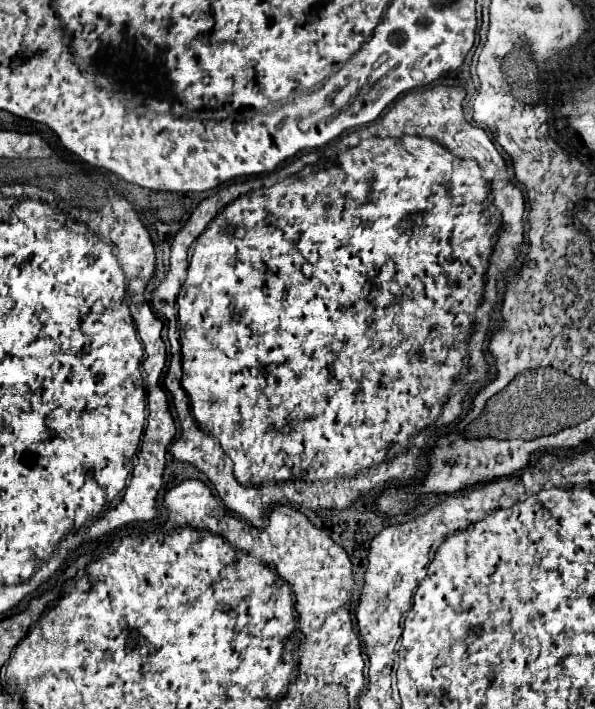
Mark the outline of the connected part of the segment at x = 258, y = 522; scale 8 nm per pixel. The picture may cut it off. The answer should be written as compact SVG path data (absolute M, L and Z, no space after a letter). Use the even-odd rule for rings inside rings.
M437 85L437 86L434 86L434 88L422 88L422 90L410 90L410 92L406 92L406 94L404 94L404 96L400 96L400 98L398 98L398 100L396 100L396 102L394 102L394 104L392 104L392 108L390 108L390 110L388 110L388 112L386 112L386 114L384 114L384 116L382 116L382 118L380 118L380 120L378 120L378 122L374 122L374 124L372 124L372 126L368 126L368 132L370 132L370 134L372 134L372 136L370 136L370 138L366 138L366 140L362 140L362 142L360 142L360 144L358 144L358 146L354 146L354 148L348 148L348 150L344 150L344 152L340 152L340 154L338 154L338 156L336 156L336 158L324 158L324 162L316 162L316 164L312 164L312 166L306 166L306 168L304 168L304 170L300 170L300 172L298 172L298 174L294 174L294 176L288 176L288 178L286 178L286 180L282 180L282 182L278 182L278 184L274 184L274 186L270 186L270 188L262 188L262 190L254 190L254 188L260 188L260 186L264 186L264 176L262 176L262 178L252 178L252 180L244 180L244 182L232 182L232 184L228 184L228 186L224 186L224 188L220 188L220 190L218 190L218 194L214 194L214 196L210 196L210 198L206 198L206 200L204 200L204 202L202 202L202 204L200 204L200 206L198 206L198 208L196 208L196 210L194 210L194 212L192 212L192 218L190 218L190 220L188 220L188 222L186 222L186 224L184 224L184 228L182 228L182 230L180 230L180 232L178 232L178 234L176 234L176 236L174 236L174 242L172 242L172 258L170 258L170 272L168 272L168 276L166 276L166 278L164 278L164 280L162 280L162 284L160 284L160 286L158 286L158 288L156 288L156 290L154 290L154 296L152 296L152 304L154 304L154 310L156 310L156 312L164 312L164 316L166 316L166 320L170 320L170 324L168 324L168 328L170 328L170 332L168 332L168 340L170 340L170 346L180 346L180 344L182 344L182 354L180 354L180 348L170 348L170 366L168 366L168 372L166 372L166 378L164 378L164 386L166 386L166 388L168 388L168 390L170 390L170 394L172 394L172 400L174 400L174 406L176 406L176 414L178 414L178 420L180 420L180 426L182 426L182 434L180 434L180 438L178 438L178 440L176 440L176 442L174 442L174 444L172 444L172 454L174 454L174 458L176 458L176 460L182 460L182 462L188 462L188 464L194 464L194 466L196 466L196 468L198 468L198 470L202 470L202 472L204 472L204 474L206 474L206 476L208 476L208 478L210 478L210 482L214 482L214 488L216 488L216 492L220 492L220 494L222 494L222 502L224 502L224 504L226 504L226 508L230 508L230 510L232 510L232 512L236 512L236 514L240 514L240 516L242 516L242 518L246 518L246 520L248 520L248 522L250 522L250 524L254 524L254 526L264 526L264 512L266 512L266 511L267 511L267 509L268 509L268 508L269 508L269 507L270 507L270 506L272 506L272 505L273 505L273 504L276 504L276 503L278 503L278 502L280 502L280 501L281 501L281 500L288 500L288 502L292 502L292 504L298 504L298 506L304 506L304 508L310 508L310 510L326 510L326 508L336 508L336 510L344 510L344 508L348 508L348 506L352 506L352 502L354 502L354 500L356 500L356 498L358 498L358 496L360 496L360 494L366 494L366 492L368 492L368 490L372 490L372 488L376 488L376 486L384 486L384 484L388 484L388 482L392 482L392 480L396 480L396 478L414 478L414 476L416 476L416 474L418 474L418 470L420 470L420 454L422 454L422 450L424 450L424 446L426 446L426 442L428 442L428 440L434 440L434 438L436 438L436 436L438 436L438 434L440 434L440 432L442 432L442 428L444 428L444 426L446 426L446 424L450 424L450 422L452 422L452 420L456 420L456 418L458 418L458 416L460 416L460 410L462 410L462 406L460 406L460 404L462 404L462 400L464 400L464 396L466 396L466 392L468 392L468 388L470 388L470 384L474 384L474 382L476 382L476 380L482 380L482 378L486 378L486 360L484 360L484 340L486 340L486 334L488 334L488 326L490 326L490 310L492 310L492 306L494 306L494 302L496 302L496 298L484 298L484 302L482 302L482 306L480 306L480 300L482 300L482 294L484 294L484 274L486 274L486 270L488 270L488 264L490 264L490 262L488 262L488 258L490 258L490 254L492 254L492 246L494 246L494 254L516 254L516 248L518 248L518 246L520 246L520 242L522 242L522 214L524 214L524 198L522 198L522 192L520 192L520 190L518 190L518 188L516 188L516 186L514 186L514 184L512 184L512 182L510 182L510 180L508 180L508 174L506 174L506 162L504 162L504 158L502 158L502 154L500 154L500 152L498 152L498 148L496 148L496 146L494 146L494 144L492 144L492 140L490 140L490 138L488 138L488 134L486 134L486 132L484 132L484 130L482 130L482 128L478 128L478 126L472 126L472 124L468 124L468 122L466 122L466 120L464 120L464 116L462 116L462 100L464 100L464 96L466 96L466 92L464 92L464 88L460 88L460 86L446 86L446 85ZM194 240L196 240L196 244L194 244L194 250L192 250L192 256L190 256L190 266L188 266L188 250L190 250L190 246L192 246L192 242L194 242ZM418 354L420 354L420 356L422 356L422 360L424 360L424 358L430 358L430 362L426 362L426 368L422 368L422 364L420 364L420 362L416 362L416 356L418 356ZM466 356L468 356L468 372L466 372L466 376L464 376L464 378L460 378L460 380L458 380L458 376L460 376L460 374L462 374L462 370L464 370L464 364L466 364Z

